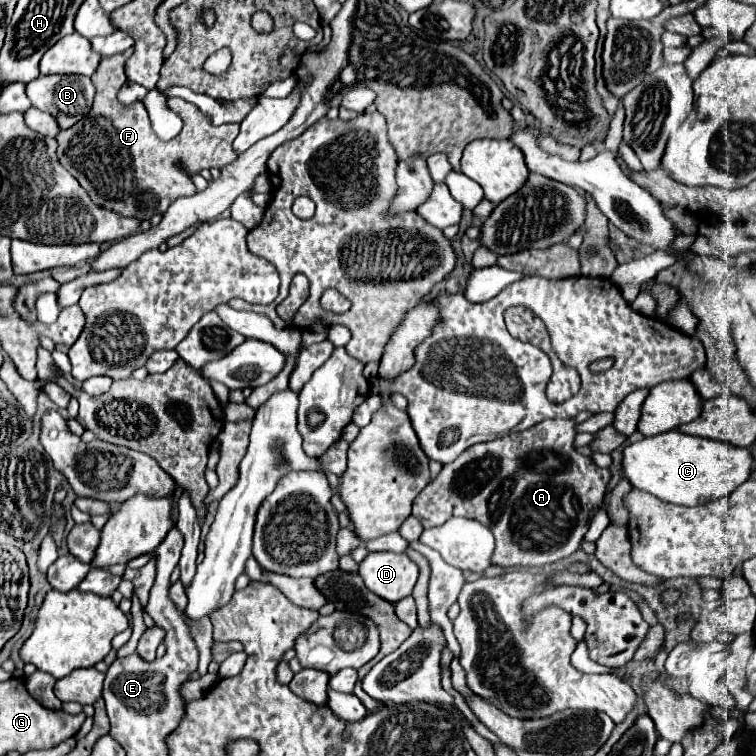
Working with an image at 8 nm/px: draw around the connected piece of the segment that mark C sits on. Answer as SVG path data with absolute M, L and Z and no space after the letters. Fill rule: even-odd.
M679 429L645 437L643 441L627 445L623 451L623 471L631 485L675 505L701 505L727 497L751 477L753 469L751 449L685 435Z

